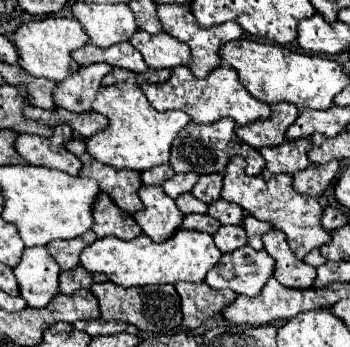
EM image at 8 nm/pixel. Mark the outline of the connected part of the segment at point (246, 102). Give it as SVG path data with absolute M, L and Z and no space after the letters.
M177 66L171 72L171 78L167 82L161 84L141 84L143 94L147 96L149 104L159 110L159 112L167 112L167 110L183 110L185 114L189 114L189 118L193 122L199 124L211 124L217 122L221 118L231 118L237 124L245 126L257 120L265 120L271 114L271 108L265 106L265 102L255 100L239 82L237 72L229 66L219 66L213 72L209 72L207 78L199 80L191 74L191 70L187 66Z

